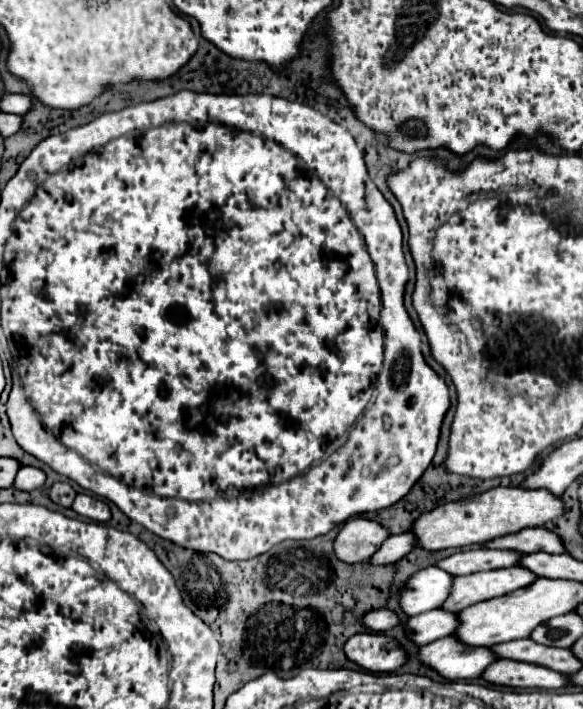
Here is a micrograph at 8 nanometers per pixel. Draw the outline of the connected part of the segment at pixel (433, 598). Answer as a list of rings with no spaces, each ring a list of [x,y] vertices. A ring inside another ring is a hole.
[[[427,566],[415,572],[403,586],[399,596],[399,606],[405,614],[421,614],[439,608],[447,598],[451,586],[451,574],[441,572],[441,568]]]

